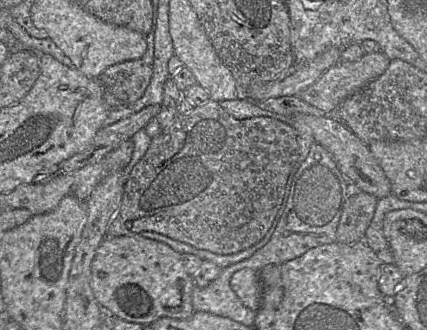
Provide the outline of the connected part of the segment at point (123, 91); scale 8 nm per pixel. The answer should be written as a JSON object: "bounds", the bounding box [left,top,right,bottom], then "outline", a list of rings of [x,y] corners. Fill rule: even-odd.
{"bounds":[99,58,153,105],"outline":[[[142,58],[111,65],[99,76],[104,89],[127,105],[139,100],[148,87],[153,70]]]}

